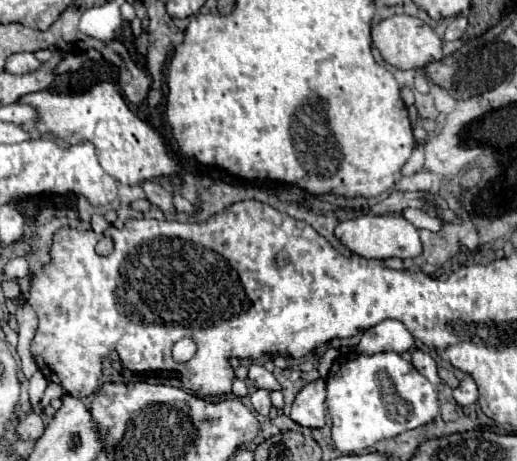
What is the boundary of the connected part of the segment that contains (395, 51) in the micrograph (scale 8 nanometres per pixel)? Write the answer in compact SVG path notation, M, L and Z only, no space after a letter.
M391 16L387 20L381 20L373 30L373 44L381 52L383 60L389 62L395 68L409 70L409 68L421 68L429 62L443 60L443 38L423 20L413 16Z

